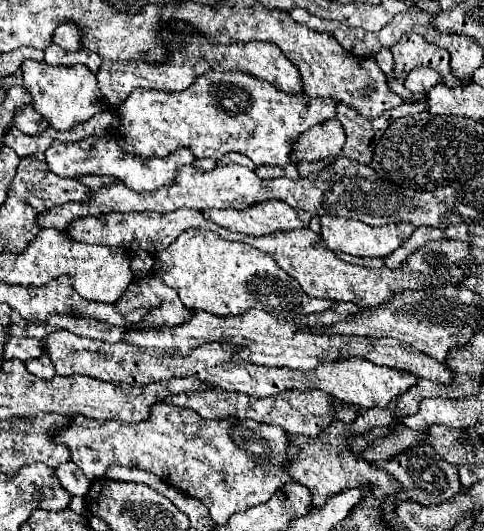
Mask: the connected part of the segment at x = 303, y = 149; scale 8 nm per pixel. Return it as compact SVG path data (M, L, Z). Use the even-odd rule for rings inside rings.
M337 117L323 121L323 125L311 127L299 141L295 141L291 151L291 163L299 161L321 161L329 155L337 155L345 145L345 133Z

